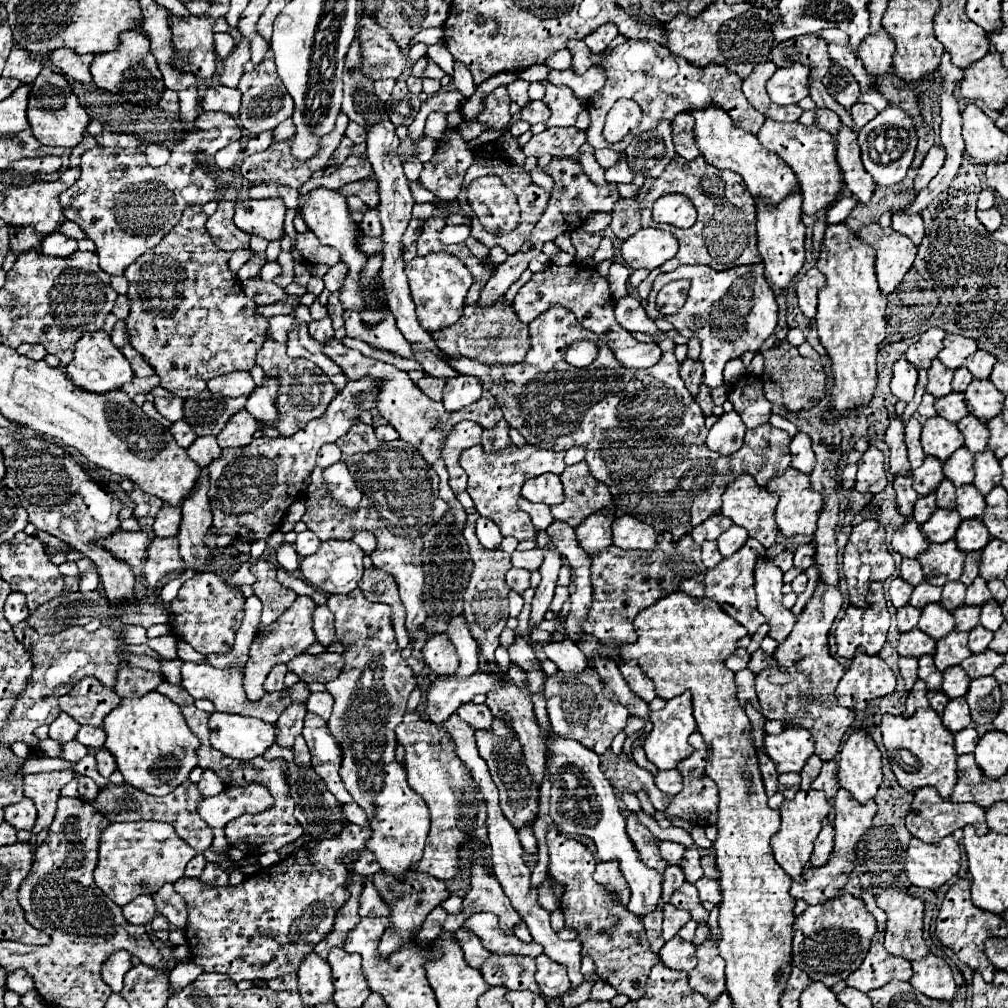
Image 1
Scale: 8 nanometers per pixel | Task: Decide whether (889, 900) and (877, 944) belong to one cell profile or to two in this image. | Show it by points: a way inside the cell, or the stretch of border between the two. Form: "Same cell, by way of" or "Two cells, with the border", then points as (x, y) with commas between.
Two cells, with the border (876, 897), (877, 906), (887, 915), (884, 935), (884, 945), (887, 952), (890, 952), (893, 956), (900, 956), (912, 963)

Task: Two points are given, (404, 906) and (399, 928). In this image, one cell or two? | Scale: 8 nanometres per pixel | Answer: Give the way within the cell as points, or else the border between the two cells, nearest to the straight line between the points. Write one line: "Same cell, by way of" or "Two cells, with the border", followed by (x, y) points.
Same cell, by way of (399, 917)

